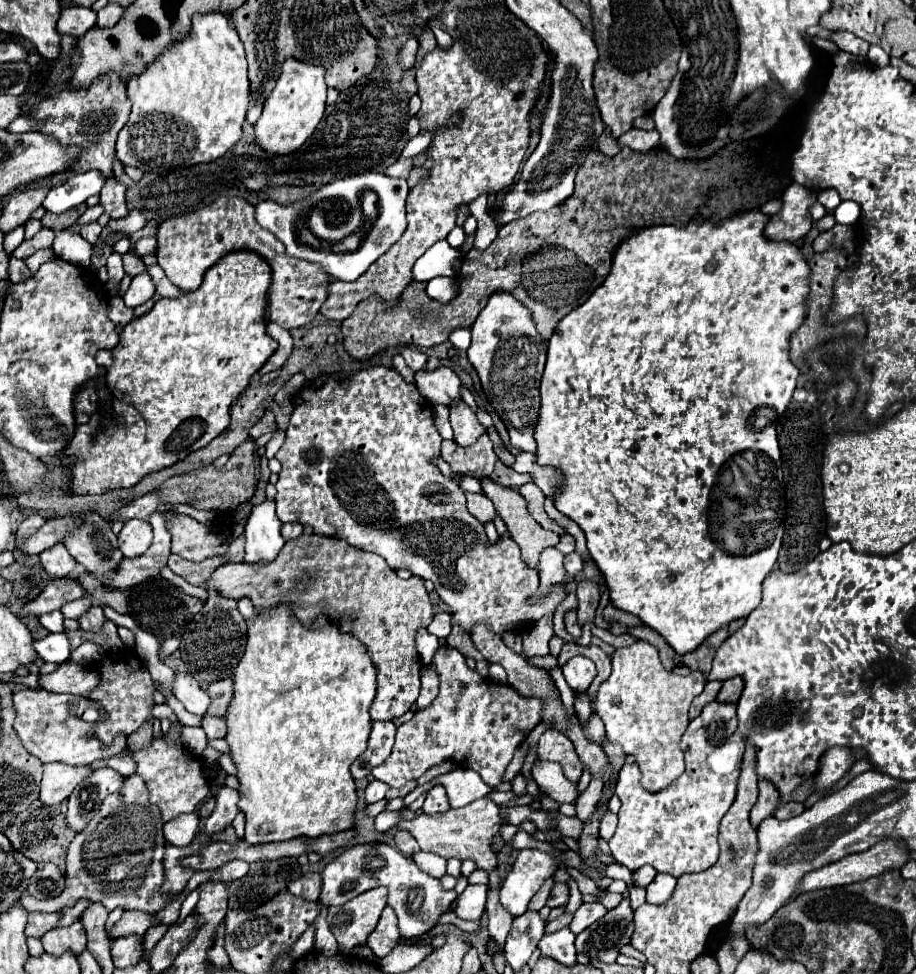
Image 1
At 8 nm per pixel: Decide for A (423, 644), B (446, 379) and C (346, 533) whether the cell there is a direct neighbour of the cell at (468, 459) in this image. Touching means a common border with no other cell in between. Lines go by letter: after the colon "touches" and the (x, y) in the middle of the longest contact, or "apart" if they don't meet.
A: apart
B: apart
C: touches (440, 447)

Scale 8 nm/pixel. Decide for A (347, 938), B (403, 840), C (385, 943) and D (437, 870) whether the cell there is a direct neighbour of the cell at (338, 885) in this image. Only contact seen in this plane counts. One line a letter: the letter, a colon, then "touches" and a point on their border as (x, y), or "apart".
A: touches (363, 892)
B: touches (401, 851)
C: touches (396, 918)
D: touches (421, 869)

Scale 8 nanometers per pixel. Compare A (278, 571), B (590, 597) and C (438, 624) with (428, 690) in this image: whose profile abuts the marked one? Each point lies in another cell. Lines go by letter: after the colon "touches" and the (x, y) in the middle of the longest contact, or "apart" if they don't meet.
A: touches (419, 689)
B: apart
C: apart

